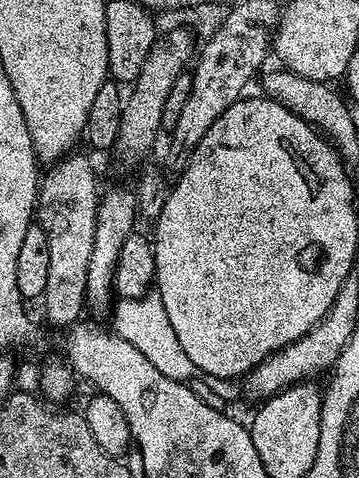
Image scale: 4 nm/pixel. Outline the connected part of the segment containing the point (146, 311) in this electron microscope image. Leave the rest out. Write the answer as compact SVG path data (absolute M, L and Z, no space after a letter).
M149 292L140 299L121 298L115 303L111 318L110 326L114 333L122 336L122 340L130 340L130 344L134 344L134 348L138 348L138 352L142 352L142 356L146 356L146 360L162 372L162 376L170 376L170 380L179 382L197 377L196 365L190 361L190 356L186 356L186 352L182 352L182 344L178 344L178 336L174 336L174 328L166 316L166 308L162 308L159 294Z

